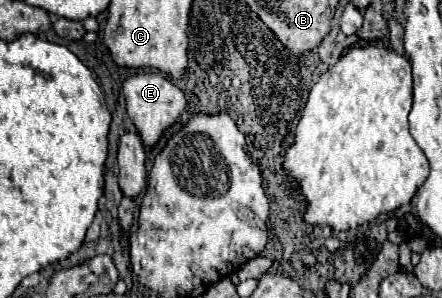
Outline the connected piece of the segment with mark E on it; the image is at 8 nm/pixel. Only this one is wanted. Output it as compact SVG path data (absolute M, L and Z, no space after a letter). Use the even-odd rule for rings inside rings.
M137 72L137 74L129 76L123 82L123 96L125 96L127 114L133 120L135 128L143 140L145 150L151 150L161 140L163 132L181 118L181 114L187 106L183 92L171 80L167 80L161 72Z

